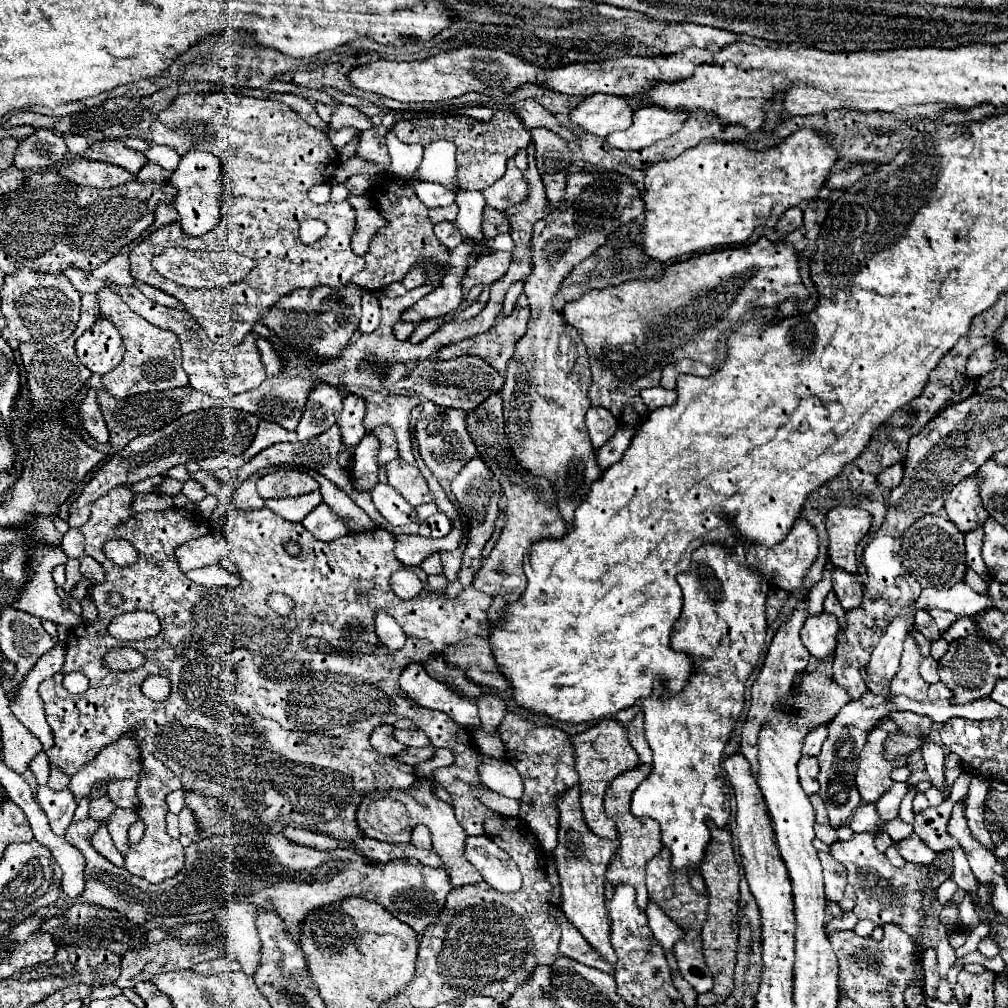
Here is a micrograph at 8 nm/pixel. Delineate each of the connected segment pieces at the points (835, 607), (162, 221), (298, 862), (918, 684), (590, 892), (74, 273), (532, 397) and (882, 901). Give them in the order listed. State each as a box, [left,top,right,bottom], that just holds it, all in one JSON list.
[[824,591,846,627],[122,201,178,249],[260,831,452,941],[890,633,928,701],[554,787,618,967],[64,269,102,293],[502,171,644,525],[830,833,940,997]]

